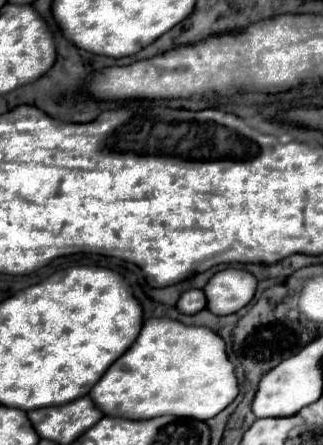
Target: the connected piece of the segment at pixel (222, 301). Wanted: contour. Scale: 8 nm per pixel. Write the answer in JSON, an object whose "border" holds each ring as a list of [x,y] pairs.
{"border":[[[222,269],[204,287],[208,309],[216,315],[230,315],[246,307],[258,287],[258,279],[244,269]]]}

